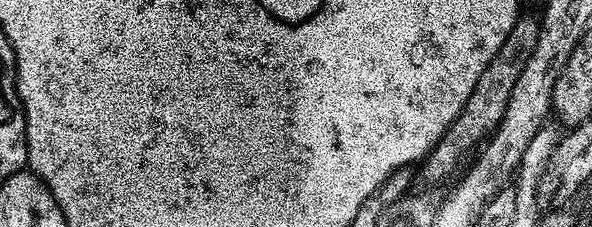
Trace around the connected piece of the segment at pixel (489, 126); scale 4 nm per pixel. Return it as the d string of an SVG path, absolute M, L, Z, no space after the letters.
M517 16L510 35L506 35L506 43L502 43L498 55L494 55L486 71L482 71L478 83L474 83L474 91L470 91L470 99L466 99L462 111L450 123L448 130L440 136L440 142L430 150L423 161L419 162L419 180L421 177L428 185L440 185L443 181L450 180L452 176L455 178L456 168L468 156L469 158L473 156L472 148L476 144L479 146L502 123L506 107L510 103L510 95L514 95L514 83L518 83L522 67L535 55L540 34L540 21L537 18L524 16Z

